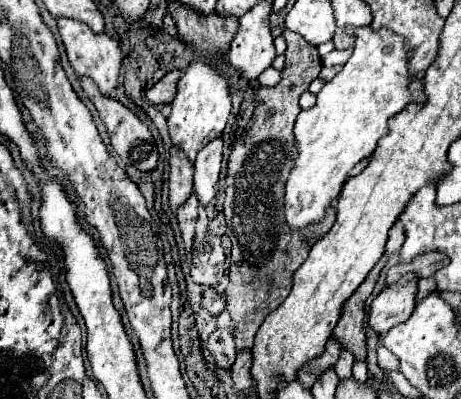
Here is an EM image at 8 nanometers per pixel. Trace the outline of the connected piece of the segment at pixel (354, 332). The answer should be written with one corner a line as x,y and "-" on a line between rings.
387,253
379,259
379,263
371,269
371,273
367,275
367,279
357,287
357,291
343,303
341,309
341,317
337,321
337,327
333,329
333,337
339,339
341,347
349,349
355,359
359,359
359,355
367,355
367,337
365,337
365,301
371,295
377,277
381,273
381,269
387,263

